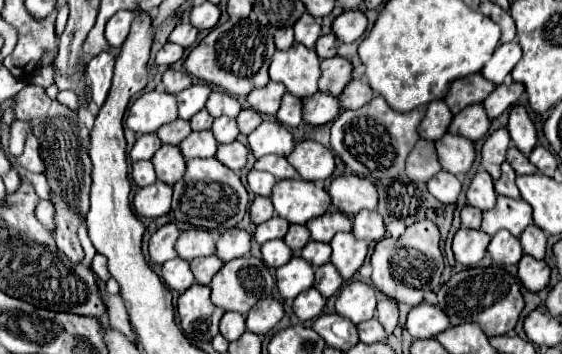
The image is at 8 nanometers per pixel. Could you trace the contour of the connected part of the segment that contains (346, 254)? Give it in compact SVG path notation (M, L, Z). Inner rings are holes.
M337 233L335 239L331 241L331 247L333 247L331 263L337 267L343 279L349 281L367 257L367 241L355 239L353 233Z

